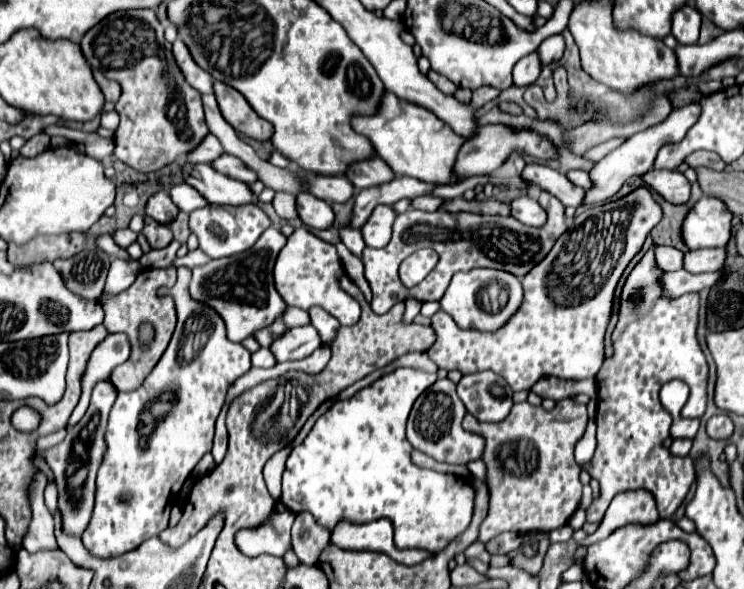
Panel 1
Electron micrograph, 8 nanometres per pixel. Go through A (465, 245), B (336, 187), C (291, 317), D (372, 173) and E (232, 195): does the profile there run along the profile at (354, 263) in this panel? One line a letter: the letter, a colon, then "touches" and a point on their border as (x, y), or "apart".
A: touches (366, 279)
B: apart
C: apart
D: apart
E: apart

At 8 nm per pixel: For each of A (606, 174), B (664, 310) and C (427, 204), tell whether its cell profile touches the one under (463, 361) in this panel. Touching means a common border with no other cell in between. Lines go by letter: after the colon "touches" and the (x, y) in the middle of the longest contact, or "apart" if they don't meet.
A: touches (596, 203)
B: touches (600, 367)
C: apart

